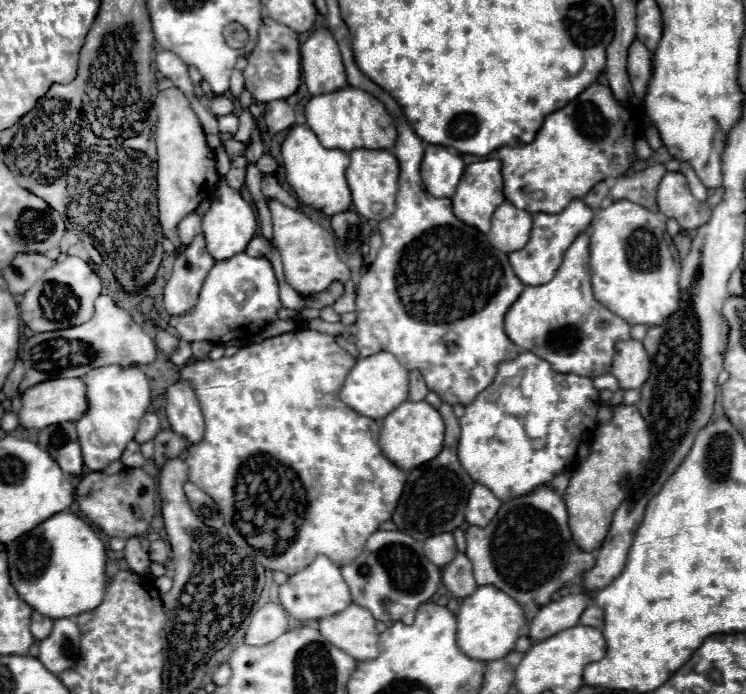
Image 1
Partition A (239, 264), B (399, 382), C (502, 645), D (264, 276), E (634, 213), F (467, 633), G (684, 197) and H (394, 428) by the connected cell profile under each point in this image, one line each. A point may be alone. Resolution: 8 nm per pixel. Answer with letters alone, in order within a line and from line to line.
A D
B
C F
E
G
H

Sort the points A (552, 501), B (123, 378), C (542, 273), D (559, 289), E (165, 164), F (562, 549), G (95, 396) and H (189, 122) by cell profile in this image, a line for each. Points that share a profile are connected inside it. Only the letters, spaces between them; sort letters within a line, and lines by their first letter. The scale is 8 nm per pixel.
A F
B G
C
D
E H

